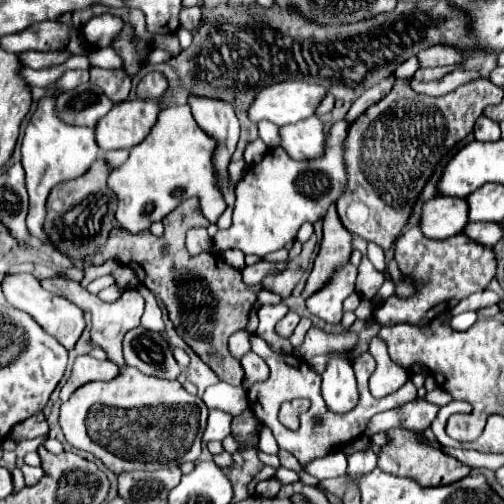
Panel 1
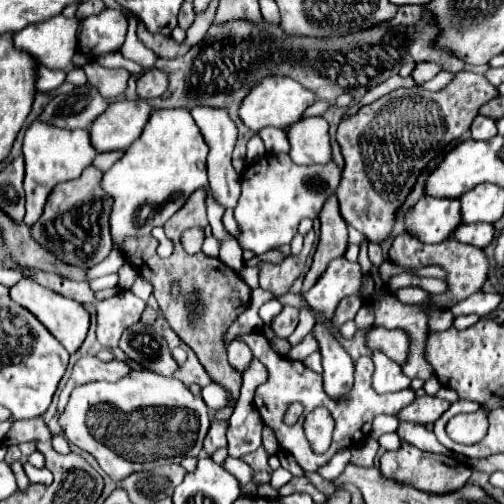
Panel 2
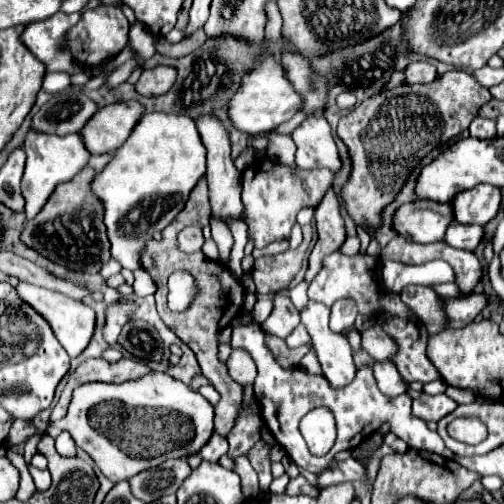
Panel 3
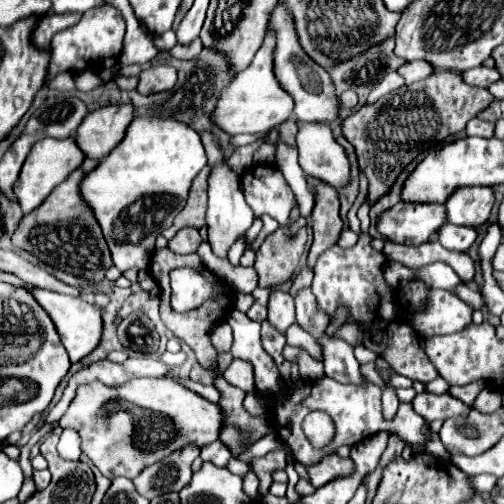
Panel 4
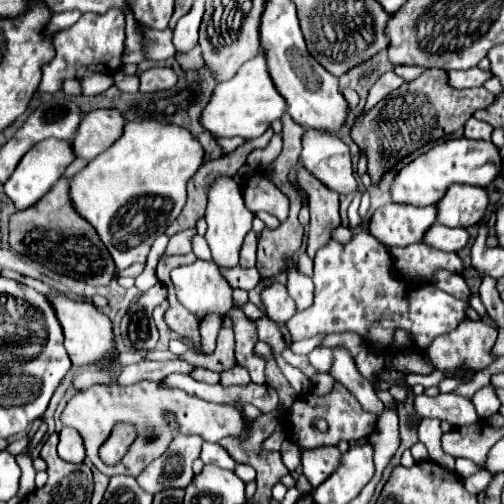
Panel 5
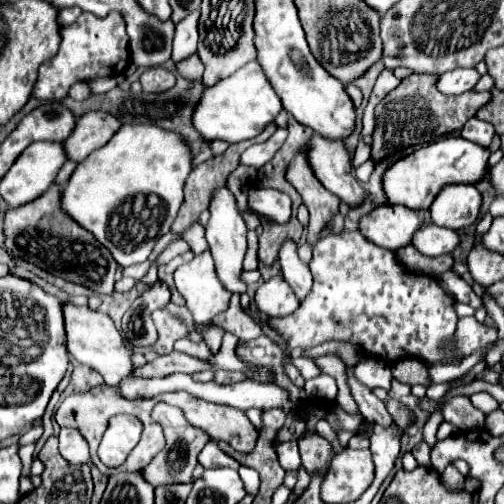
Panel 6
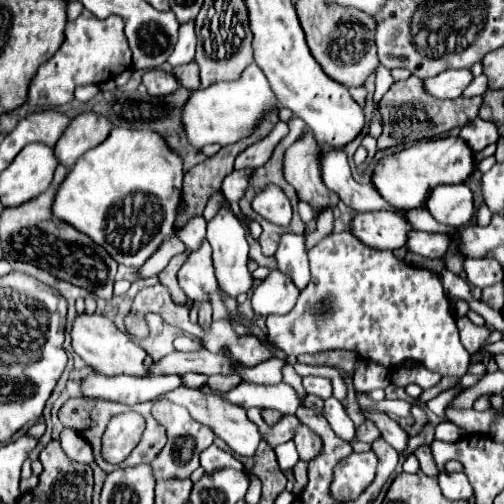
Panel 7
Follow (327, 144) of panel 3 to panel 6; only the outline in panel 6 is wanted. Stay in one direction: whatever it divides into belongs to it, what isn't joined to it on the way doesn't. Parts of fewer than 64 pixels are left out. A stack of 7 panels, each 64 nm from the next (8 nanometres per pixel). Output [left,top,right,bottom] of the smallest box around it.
[306,136,368,206]

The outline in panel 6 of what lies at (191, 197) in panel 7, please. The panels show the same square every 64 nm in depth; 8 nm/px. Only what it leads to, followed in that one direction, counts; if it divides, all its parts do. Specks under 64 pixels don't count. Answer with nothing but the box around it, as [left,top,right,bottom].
[170,122,276,232]

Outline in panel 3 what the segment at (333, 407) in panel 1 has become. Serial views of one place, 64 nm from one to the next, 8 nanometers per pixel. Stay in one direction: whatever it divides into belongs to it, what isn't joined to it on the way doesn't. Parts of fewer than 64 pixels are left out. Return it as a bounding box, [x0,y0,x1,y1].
[300,302,356,388]

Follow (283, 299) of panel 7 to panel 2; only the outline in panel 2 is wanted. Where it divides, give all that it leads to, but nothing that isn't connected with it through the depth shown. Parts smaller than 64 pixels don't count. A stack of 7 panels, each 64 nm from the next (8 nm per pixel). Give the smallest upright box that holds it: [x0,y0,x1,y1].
[272,306,298,338]

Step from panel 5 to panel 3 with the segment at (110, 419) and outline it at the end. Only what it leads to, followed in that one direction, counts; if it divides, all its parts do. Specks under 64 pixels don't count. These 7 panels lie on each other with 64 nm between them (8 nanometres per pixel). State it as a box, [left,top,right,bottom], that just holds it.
[56,370,212,484]

